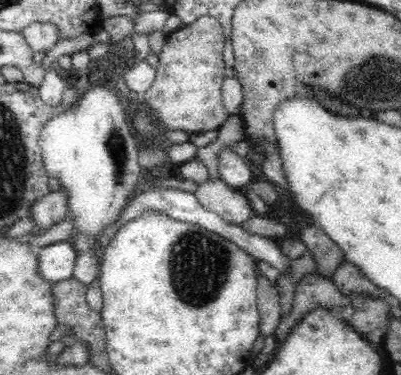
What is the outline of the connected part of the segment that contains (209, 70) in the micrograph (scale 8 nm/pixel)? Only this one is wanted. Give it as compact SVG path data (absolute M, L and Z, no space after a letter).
M201 16L195 22L184 25L181 29L166 35L162 51L158 54L156 77L151 89L142 97L142 104L153 110L155 118L165 124L167 130L185 131L189 134L206 130L220 130L230 114L223 105L222 84L224 70L225 36L218 18Z

